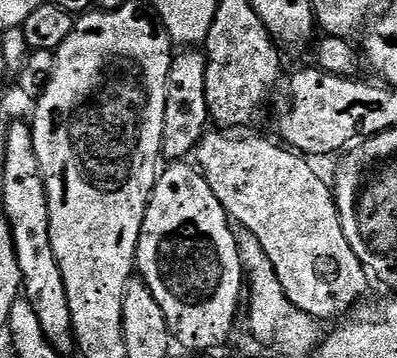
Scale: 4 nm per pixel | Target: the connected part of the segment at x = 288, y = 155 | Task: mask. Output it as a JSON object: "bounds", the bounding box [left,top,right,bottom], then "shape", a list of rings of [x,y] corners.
{"bounds":[196,133,371,320],"shape":[[[207,133],[198,145],[196,159],[231,223],[248,228],[260,240],[260,248],[268,252],[293,306],[319,320],[349,315],[365,296],[371,279],[344,236],[331,183],[325,182],[301,153],[277,141],[233,138],[230,134]]]}

